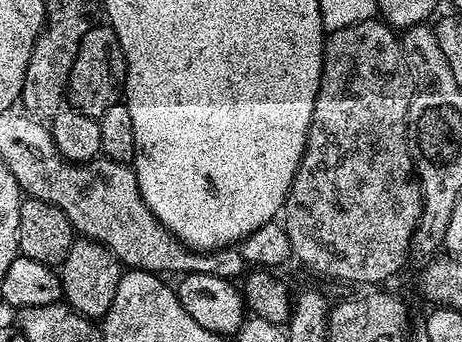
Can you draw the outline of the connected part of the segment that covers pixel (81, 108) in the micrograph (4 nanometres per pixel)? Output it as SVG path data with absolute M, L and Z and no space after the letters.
M94 24L83 36L83 44L79 44L79 52L75 56L75 64L71 64L67 102L70 107L87 116L99 119L111 104L122 97L125 88L125 57L119 44L119 36L115 36L112 26Z

